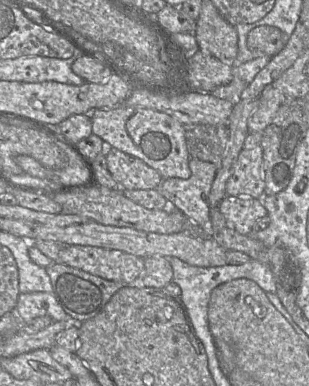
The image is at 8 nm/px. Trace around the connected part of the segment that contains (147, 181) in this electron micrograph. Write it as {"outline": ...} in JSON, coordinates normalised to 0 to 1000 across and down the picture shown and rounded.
{"outline":[[[375,383],[343,386],[346,438],[395,490],[508,490],[524,474],[511,443],[469,420]]]}

